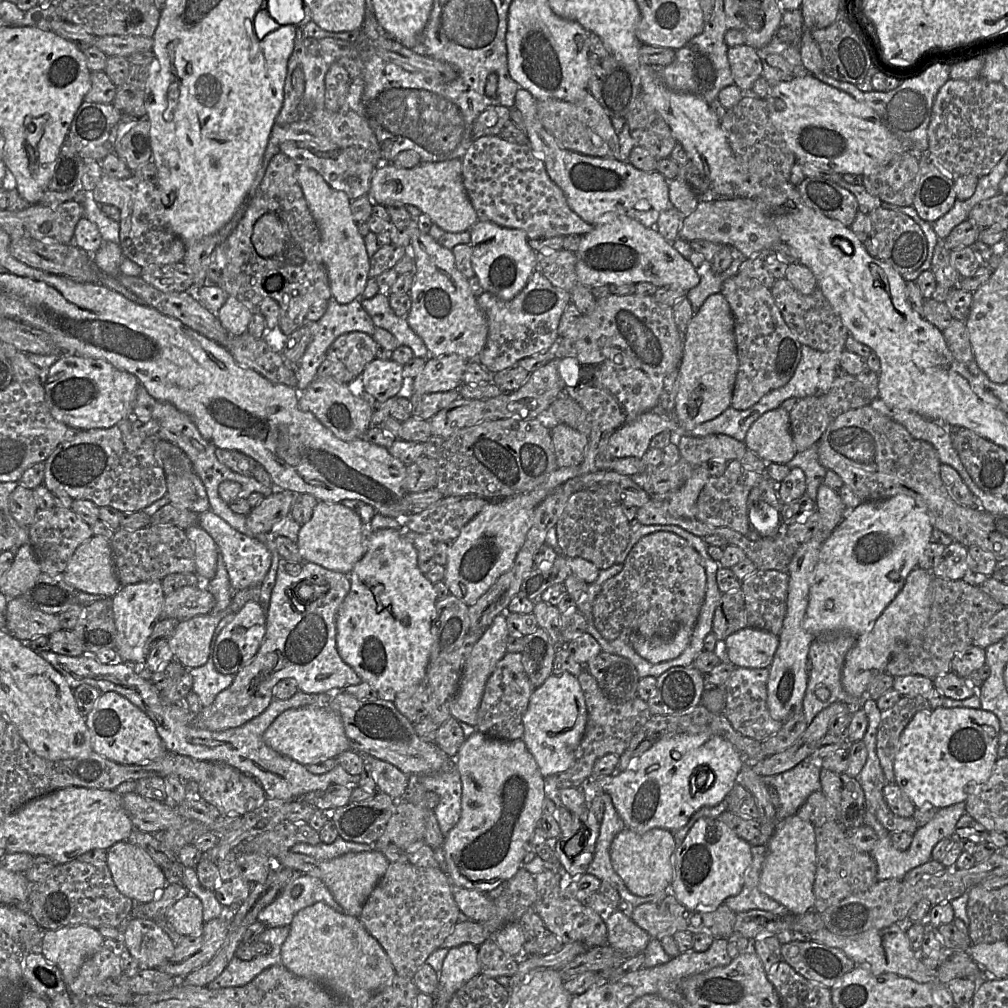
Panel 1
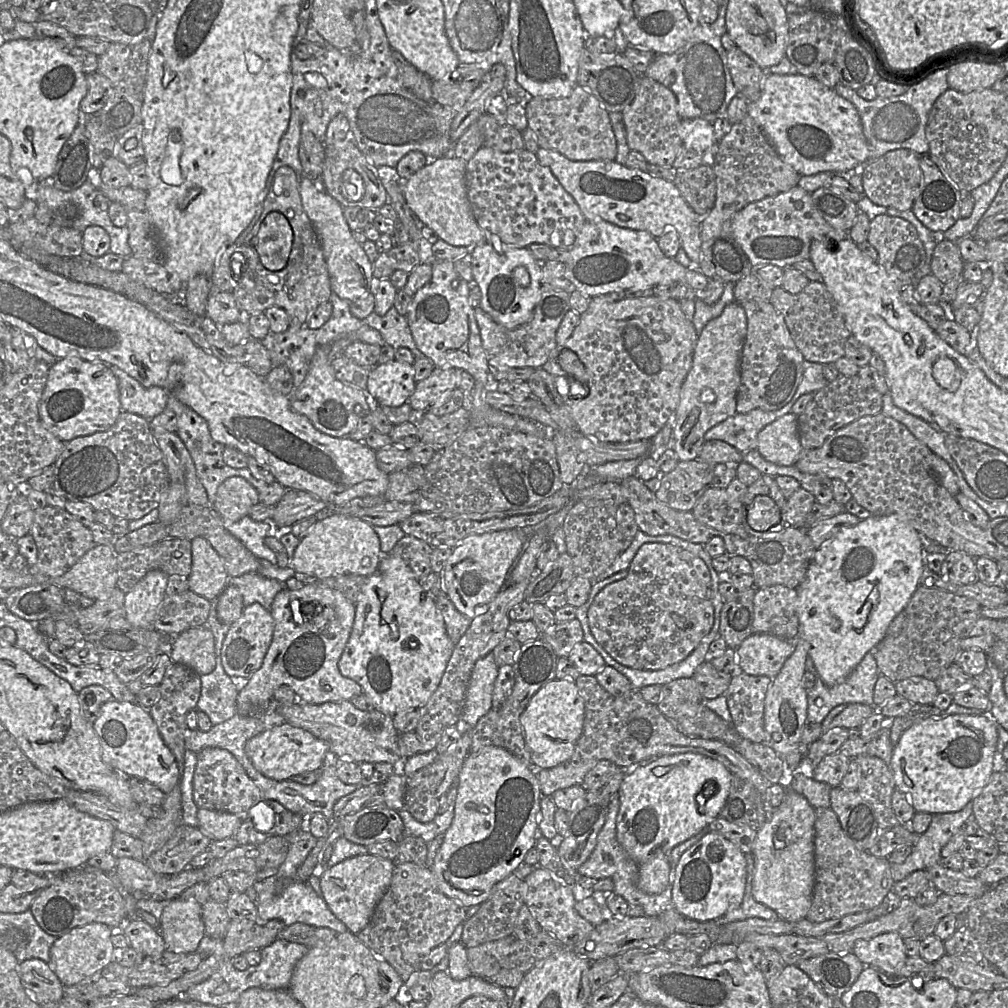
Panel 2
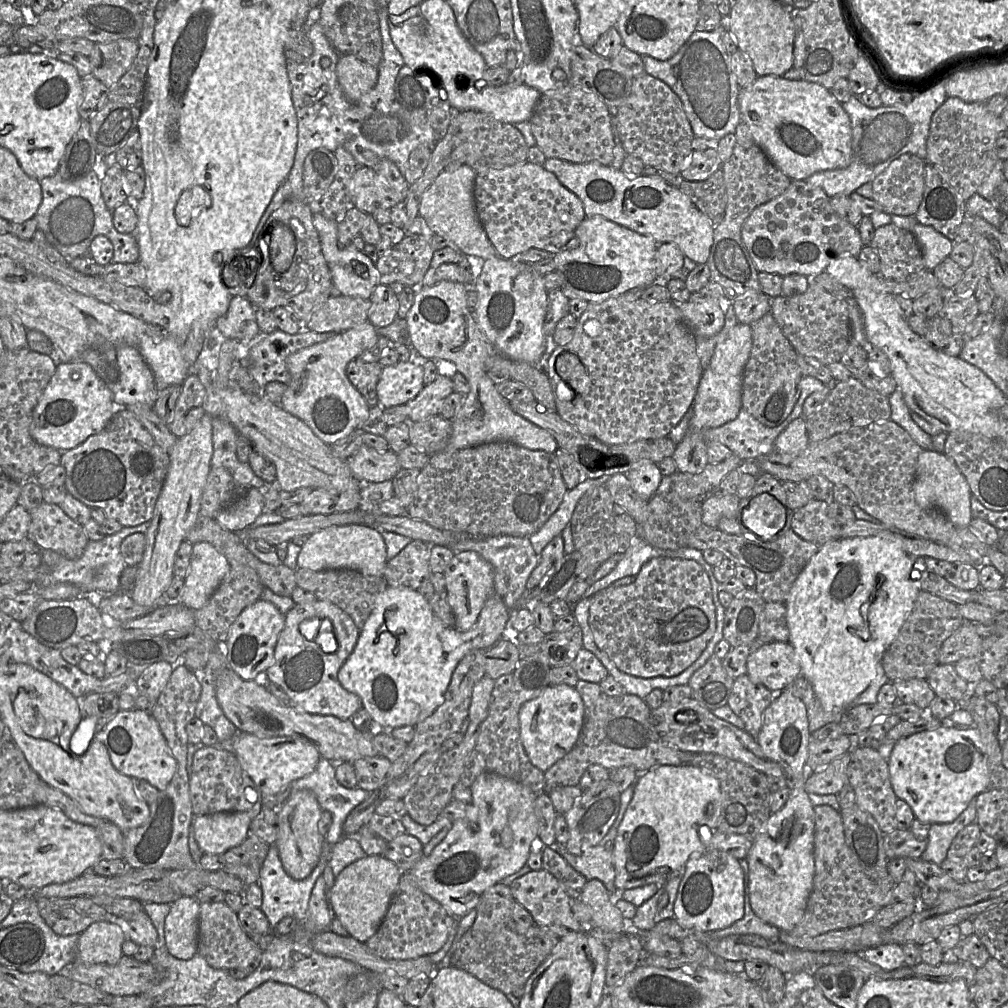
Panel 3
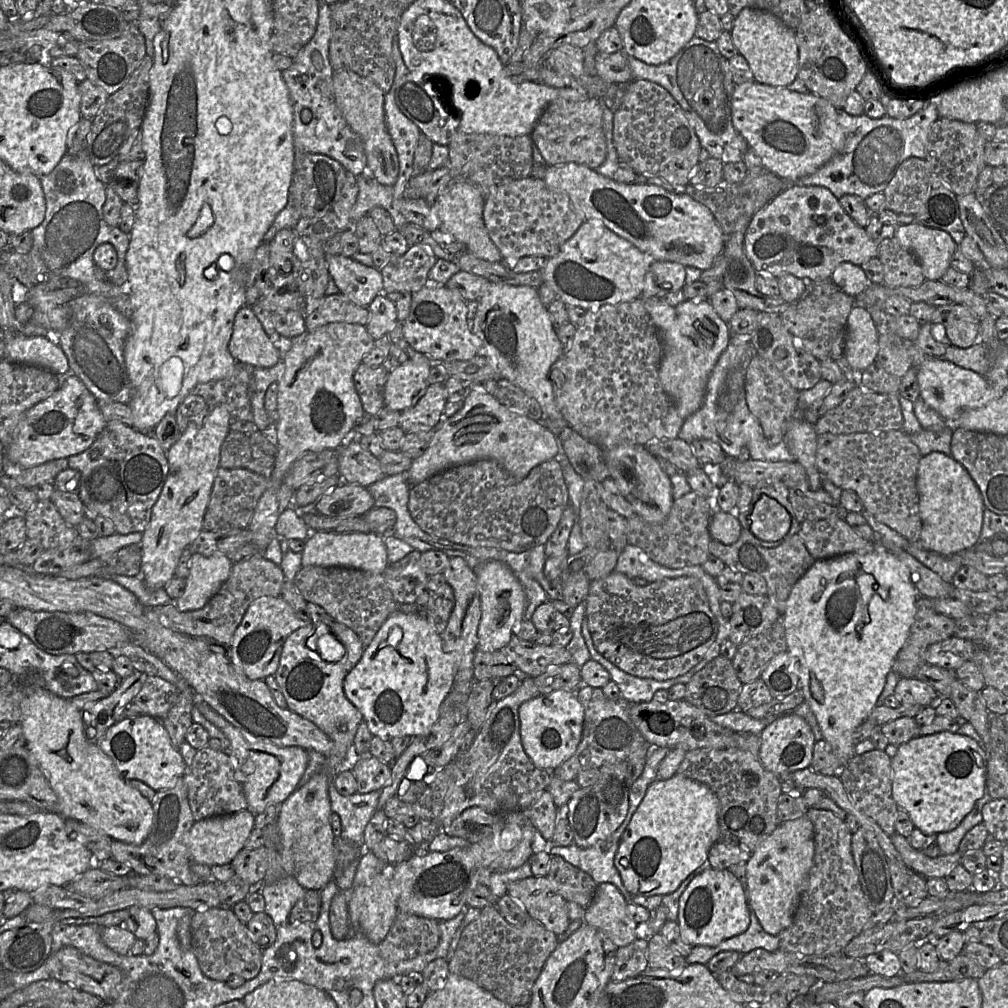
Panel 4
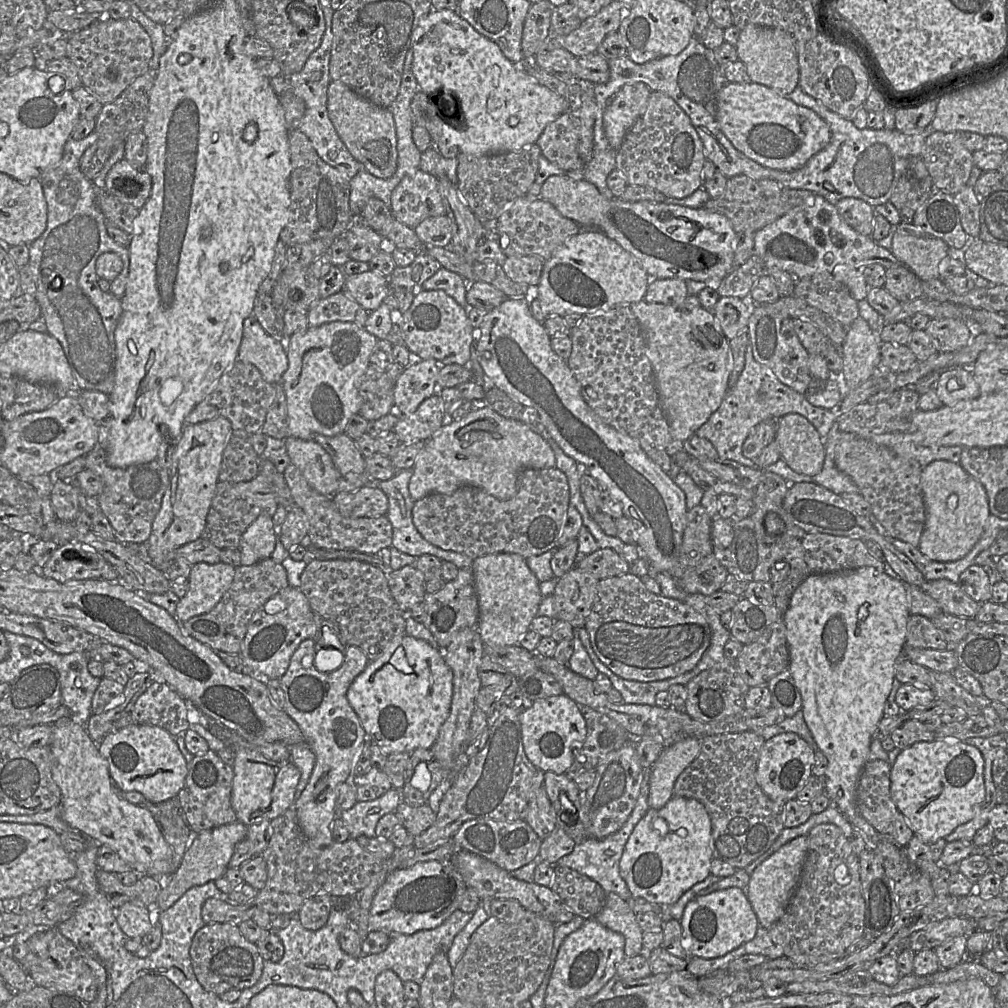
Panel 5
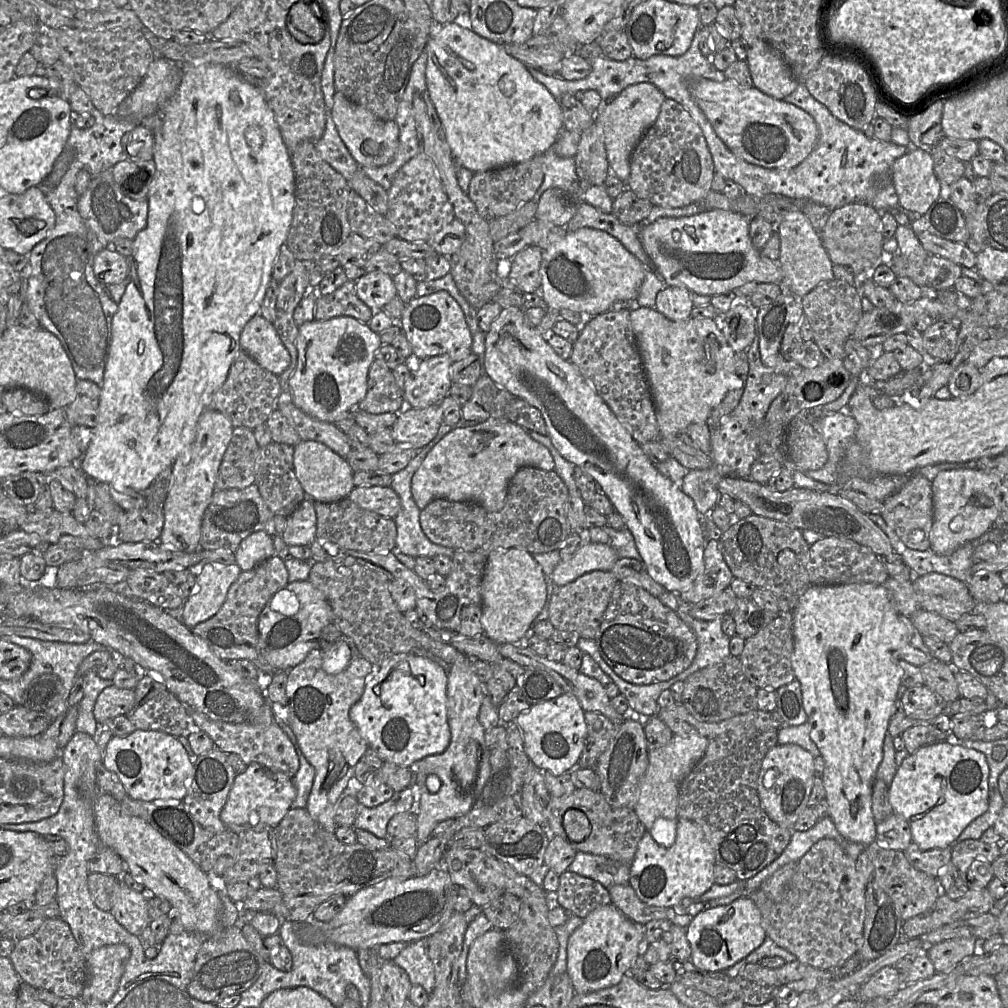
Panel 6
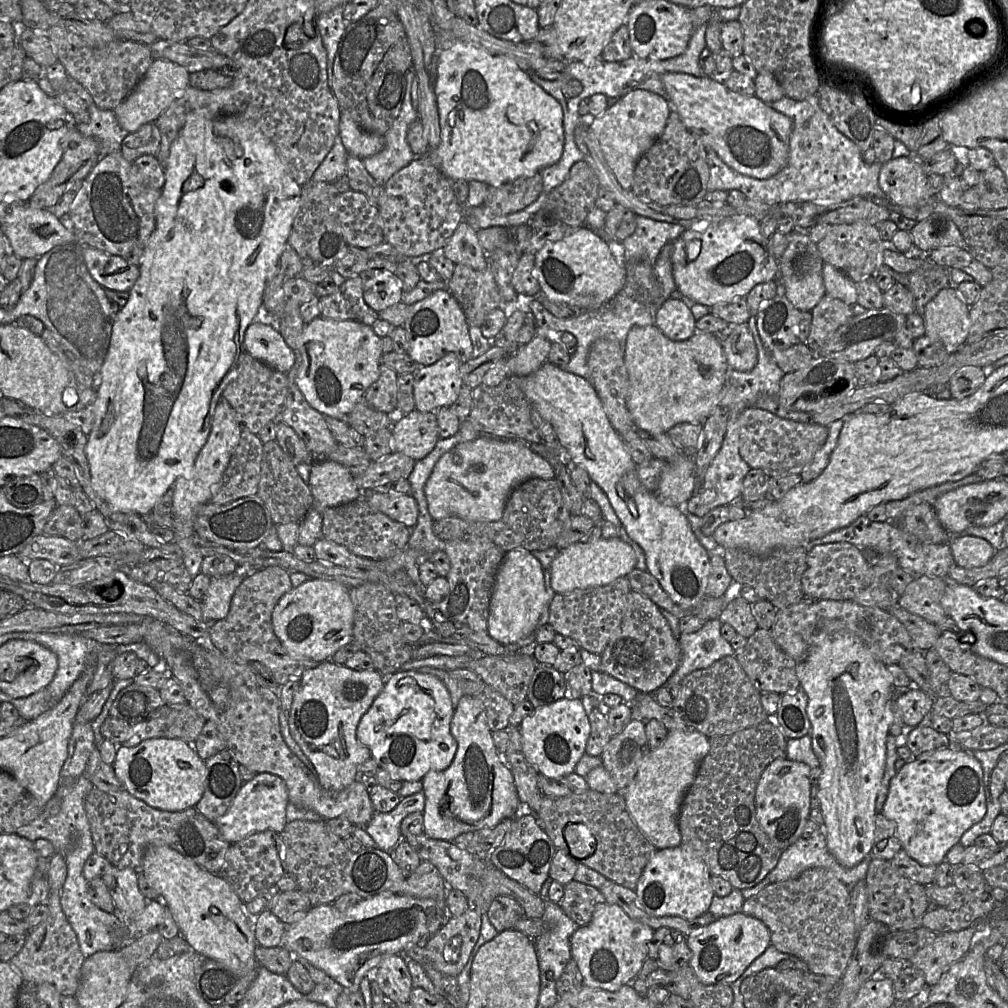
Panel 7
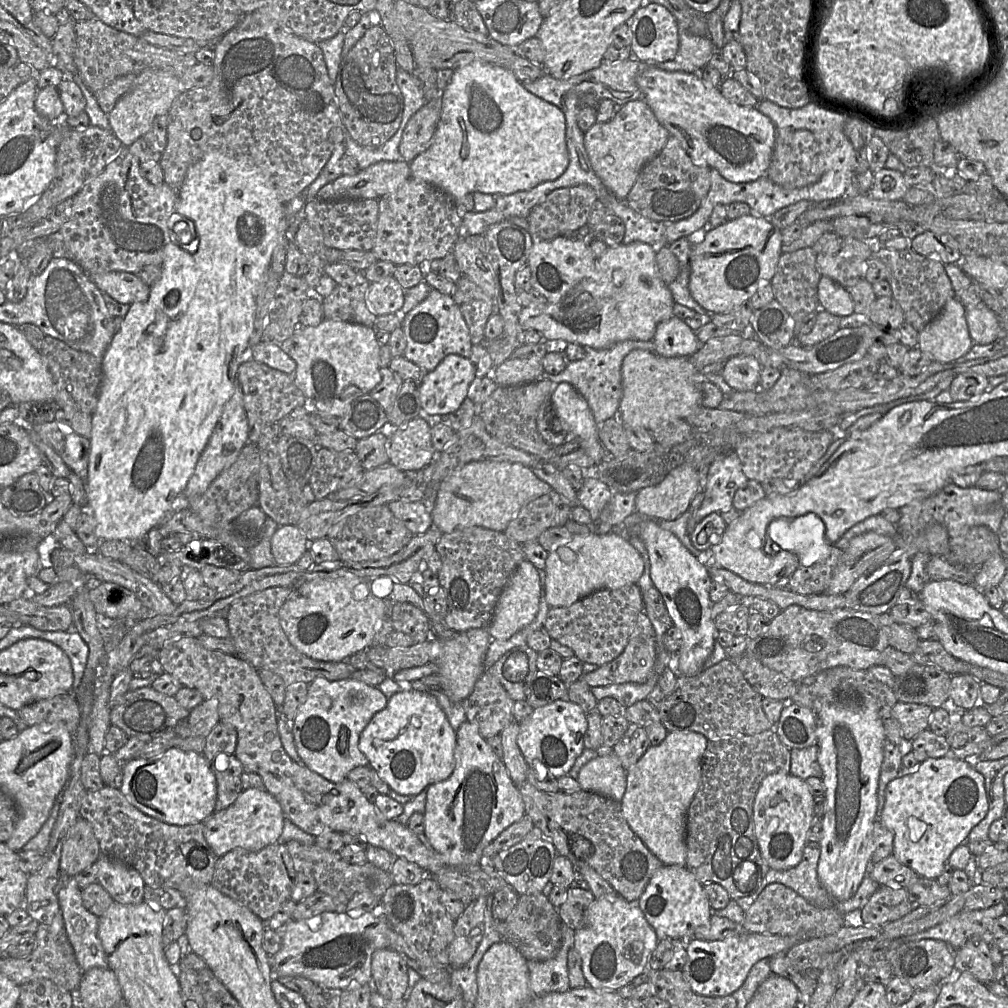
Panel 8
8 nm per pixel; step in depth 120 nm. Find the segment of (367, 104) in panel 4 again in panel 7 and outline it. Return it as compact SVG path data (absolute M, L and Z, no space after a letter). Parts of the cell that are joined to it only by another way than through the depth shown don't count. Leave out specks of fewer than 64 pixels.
M341 112L339 136L348 155L364 159L379 153L385 146L384 136L363 130L348 112Z

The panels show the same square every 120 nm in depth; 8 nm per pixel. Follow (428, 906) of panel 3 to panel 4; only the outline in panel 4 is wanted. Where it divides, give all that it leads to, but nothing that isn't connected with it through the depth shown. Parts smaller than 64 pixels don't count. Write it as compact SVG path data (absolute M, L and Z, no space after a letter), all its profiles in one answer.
M399 911L379 948L390 960L408 960L434 950L439 940L439 921Z

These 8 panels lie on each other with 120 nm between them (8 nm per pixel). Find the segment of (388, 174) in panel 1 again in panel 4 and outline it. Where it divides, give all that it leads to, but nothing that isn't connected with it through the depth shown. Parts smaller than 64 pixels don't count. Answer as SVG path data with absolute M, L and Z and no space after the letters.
M453 181L437 196L432 208L441 222L439 230L450 233L456 241L466 246L467 252L474 256L490 262L500 262L503 257L485 226L484 200L477 186L466 181Z

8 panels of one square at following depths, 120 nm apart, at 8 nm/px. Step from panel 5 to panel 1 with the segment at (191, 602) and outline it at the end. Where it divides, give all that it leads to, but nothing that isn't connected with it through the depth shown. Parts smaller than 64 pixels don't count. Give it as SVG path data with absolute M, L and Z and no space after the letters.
M193 525L184 530L195 553L195 573L206 583L213 579L217 571L218 547L211 536L199 525Z

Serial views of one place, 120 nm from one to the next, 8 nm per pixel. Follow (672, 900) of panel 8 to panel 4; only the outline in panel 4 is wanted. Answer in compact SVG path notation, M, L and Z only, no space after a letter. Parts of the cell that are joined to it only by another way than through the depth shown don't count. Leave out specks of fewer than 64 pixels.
M679 774L667 780L655 780L625 829L614 857L625 888L632 895L667 895L673 893L691 873L708 865L711 847L719 841L719 800L705 784Z

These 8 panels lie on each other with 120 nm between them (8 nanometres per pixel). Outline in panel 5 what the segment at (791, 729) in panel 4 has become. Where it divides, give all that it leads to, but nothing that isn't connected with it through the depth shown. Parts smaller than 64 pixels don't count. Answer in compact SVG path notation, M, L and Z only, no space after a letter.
M784 732L765 740L761 748L756 781L762 791L775 801L787 802L796 799L812 775L811 769L815 762L815 753L810 745L793 732Z

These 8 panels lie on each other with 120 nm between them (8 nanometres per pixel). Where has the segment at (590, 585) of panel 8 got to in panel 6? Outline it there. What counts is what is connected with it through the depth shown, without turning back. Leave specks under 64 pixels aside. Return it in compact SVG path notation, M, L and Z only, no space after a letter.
M590 543L568 560L560 560L552 574L555 587L564 586L581 575L595 571L611 572L620 557L610 544Z

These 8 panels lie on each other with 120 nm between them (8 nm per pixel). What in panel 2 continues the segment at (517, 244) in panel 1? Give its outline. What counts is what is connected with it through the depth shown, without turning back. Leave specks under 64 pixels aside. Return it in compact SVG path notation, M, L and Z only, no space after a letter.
M486 241L472 250L474 281L482 293L480 307L507 329L514 329L528 322L540 300L541 262L535 259L529 248L511 248L498 252Z

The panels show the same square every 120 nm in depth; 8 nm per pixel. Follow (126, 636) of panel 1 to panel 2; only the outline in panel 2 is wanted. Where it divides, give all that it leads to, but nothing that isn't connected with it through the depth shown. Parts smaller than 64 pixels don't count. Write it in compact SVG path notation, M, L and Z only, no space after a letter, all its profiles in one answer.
M161 570L149 571L125 594L124 617L132 625L152 629L159 606L166 596L168 575Z

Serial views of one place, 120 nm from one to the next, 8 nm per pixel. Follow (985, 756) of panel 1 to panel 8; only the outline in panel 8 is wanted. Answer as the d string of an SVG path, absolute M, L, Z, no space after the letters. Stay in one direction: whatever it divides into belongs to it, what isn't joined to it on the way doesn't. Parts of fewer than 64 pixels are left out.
M947 755L941 758L927 759L920 763L914 772L898 776L889 782L885 791L885 802L881 822L894 834L893 855L897 860L915 871L918 876L936 880L942 874L944 866L948 862L954 849L959 845L966 843L971 830L986 817L987 813L988 799L985 790L984 777L975 769L973 760L958 759L953 755Z

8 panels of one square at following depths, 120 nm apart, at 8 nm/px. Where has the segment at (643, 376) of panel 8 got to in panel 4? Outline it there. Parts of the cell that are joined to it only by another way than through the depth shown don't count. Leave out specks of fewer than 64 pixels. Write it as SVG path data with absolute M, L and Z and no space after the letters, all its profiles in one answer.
M651 297L643 298L643 302L662 338L660 382L685 420L702 405L708 379L730 340L728 323L719 317L708 299L669 305L659 297Z

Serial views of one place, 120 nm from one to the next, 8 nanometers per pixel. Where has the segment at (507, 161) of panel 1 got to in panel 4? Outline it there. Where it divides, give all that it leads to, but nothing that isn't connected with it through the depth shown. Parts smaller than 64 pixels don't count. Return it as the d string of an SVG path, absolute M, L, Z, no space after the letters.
M532 176L496 185L484 200L483 217L503 258L553 257L585 221L567 193L553 190L544 179Z

